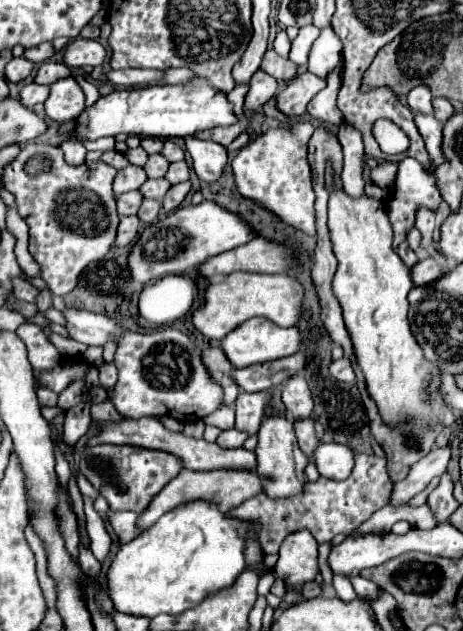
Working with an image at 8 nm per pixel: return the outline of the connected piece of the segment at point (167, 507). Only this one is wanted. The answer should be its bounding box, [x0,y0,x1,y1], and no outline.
[136,469,262,529]

